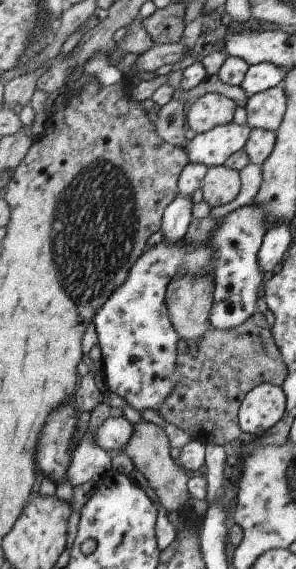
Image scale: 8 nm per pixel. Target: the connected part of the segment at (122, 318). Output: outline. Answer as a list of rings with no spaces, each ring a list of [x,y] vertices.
[[[254,202],[244,204],[236,210],[232,210],[226,217],[218,222],[206,236],[204,244],[184,244],[184,240],[168,244],[160,242],[152,246],[150,250],[143,252],[138,261],[129,271],[127,280],[120,286],[94,314],[91,323],[98,336],[100,347],[101,371],[104,378],[106,391],[118,395],[131,409],[135,411],[156,408],[164,402],[164,398],[174,388],[174,376],[176,370],[176,342],[177,335],[168,320],[168,312],[164,303],[165,292],[172,276],[176,274],[192,274],[196,276],[212,276],[214,282],[213,304],[209,311],[209,325],[216,329],[228,329],[251,319],[256,312],[256,302],[260,297],[262,287],[262,272],[256,264],[257,253],[261,246],[262,238],[266,233],[266,212]]]

